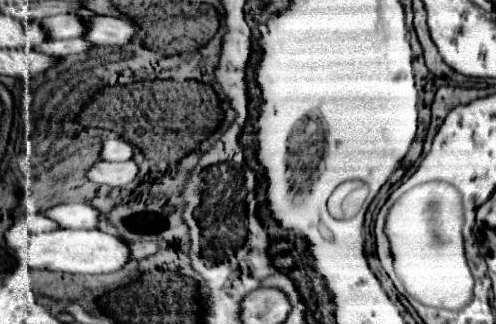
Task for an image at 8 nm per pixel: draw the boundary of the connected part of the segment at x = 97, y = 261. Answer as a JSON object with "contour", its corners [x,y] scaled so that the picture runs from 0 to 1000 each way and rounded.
{"contour":[[[107,710],[58,728],[54,796],[63,827],[79,833],[139,846],[216,846],[252,821],[260,802],[260,772],[244,735],[200,710]]]}

